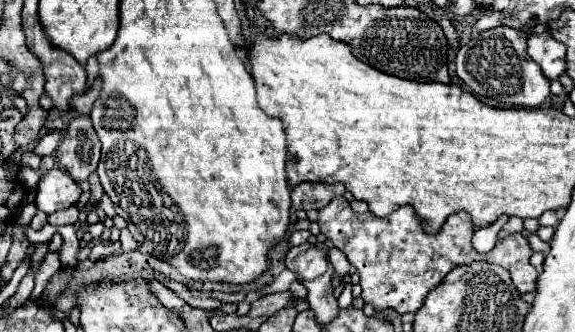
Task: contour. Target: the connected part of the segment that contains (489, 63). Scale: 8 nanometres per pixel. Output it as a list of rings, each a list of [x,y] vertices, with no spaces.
[[[511,27],[483,31],[463,45],[457,51],[457,77],[477,99],[499,107],[539,107],[551,95],[541,67],[527,55],[527,35]]]

